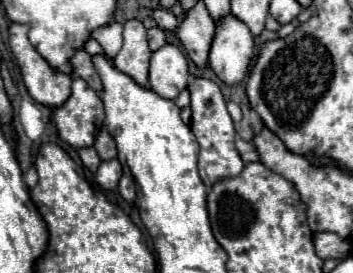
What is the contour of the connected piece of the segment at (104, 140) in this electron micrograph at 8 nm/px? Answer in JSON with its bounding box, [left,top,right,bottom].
[95,128,117,160]

